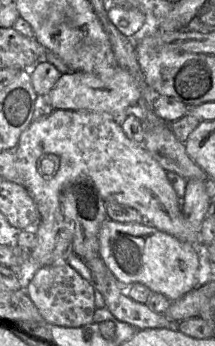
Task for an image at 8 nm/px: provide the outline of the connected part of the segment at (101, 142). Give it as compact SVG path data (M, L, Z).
M54 110L30 123L19 138L16 151L19 158L19 170L22 170L24 174L24 187L35 202L40 214L36 233L37 245L30 251L30 257L39 265L39 268L48 265L57 234L63 223L61 192L67 187L79 184L91 184L104 201L113 200L132 207L143 216L144 223L182 242L198 247L199 232L185 218L181 208L181 199L172 187L167 172L143 145L135 143L125 135L120 119L90 110Z

